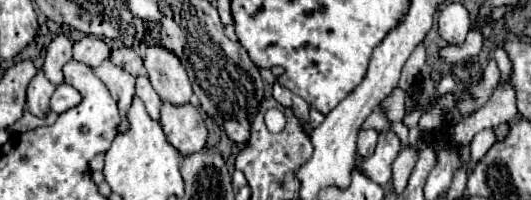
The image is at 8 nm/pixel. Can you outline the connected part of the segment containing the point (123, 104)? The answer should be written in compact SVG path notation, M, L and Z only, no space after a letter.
M107 59L99 67L95 67L93 73L107 85L109 93L113 95L113 99L119 105L121 123L117 125L117 133L129 131L127 111L129 111L129 107L133 103L133 97L135 97L135 77L131 77L129 73L123 73L123 69L111 65L111 61L107 61Z

